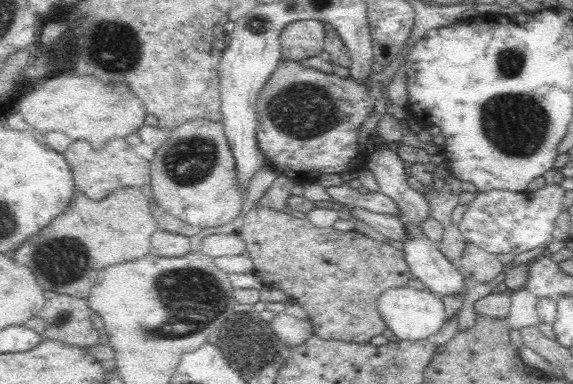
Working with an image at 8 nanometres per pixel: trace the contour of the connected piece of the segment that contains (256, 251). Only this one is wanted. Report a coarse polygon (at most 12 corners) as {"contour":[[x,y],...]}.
{"contour":[[250,209],[253,273],[326,340],[387,327],[403,251],[358,230]]}

